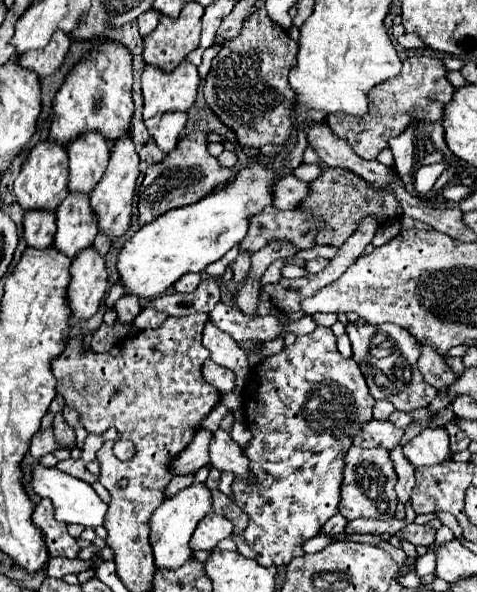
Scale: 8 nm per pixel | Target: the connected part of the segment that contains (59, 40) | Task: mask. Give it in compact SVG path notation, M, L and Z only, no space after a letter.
M56 31L52 43L40 51L28 51L28 55L20 57L20 67L34 71L40 79L52 77L64 63L70 47L70 37L64 31Z

